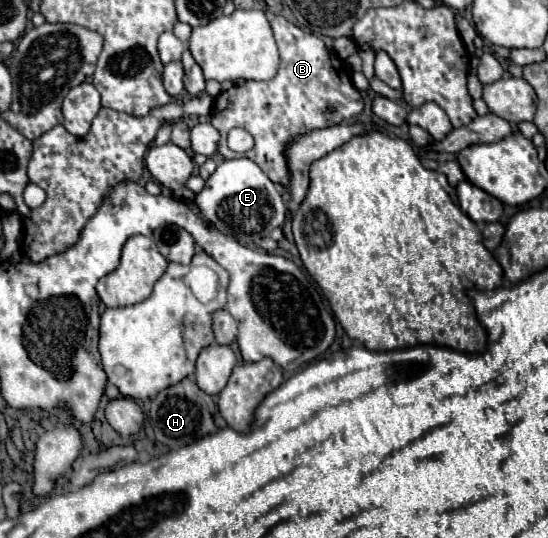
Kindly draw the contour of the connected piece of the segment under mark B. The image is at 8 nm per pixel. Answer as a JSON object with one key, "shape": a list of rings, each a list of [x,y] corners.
{"shape":[[[272,17],[272,31],[280,47],[280,69],[276,77],[268,81],[246,81],[244,85],[234,85],[214,99],[210,113],[210,123],[220,131],[218,153],[224,159],[236,159],[238,155],[228,149],[226,135],[230,129],[240,127],[254,137],[254,147],[244,153],[252,159],[276,185],[282,183],[290,187],[290,177],[286,177],[286,161],[282,161],[282,145],[296,137],[298,133],[310,133],[310,129],[326,129],[332,123],[350,121],[362,113],[362,97],[352,85],[348,71],[336,67],[334,63],[344,63],[326,43],[304,33],[294,23],[284,17]]]}

